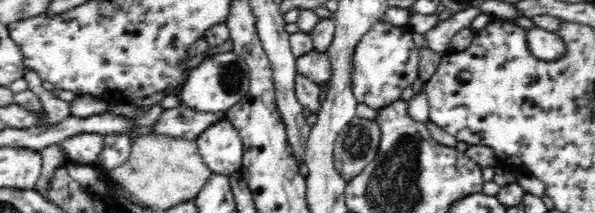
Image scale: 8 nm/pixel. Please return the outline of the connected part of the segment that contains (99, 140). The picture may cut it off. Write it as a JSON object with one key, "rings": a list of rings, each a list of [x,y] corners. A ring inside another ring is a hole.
{"rings":[[[77,133],[60,145],[64,147],[72,162],[96,165],[98,156],[105,146],[104,136],[101,133]]]}

